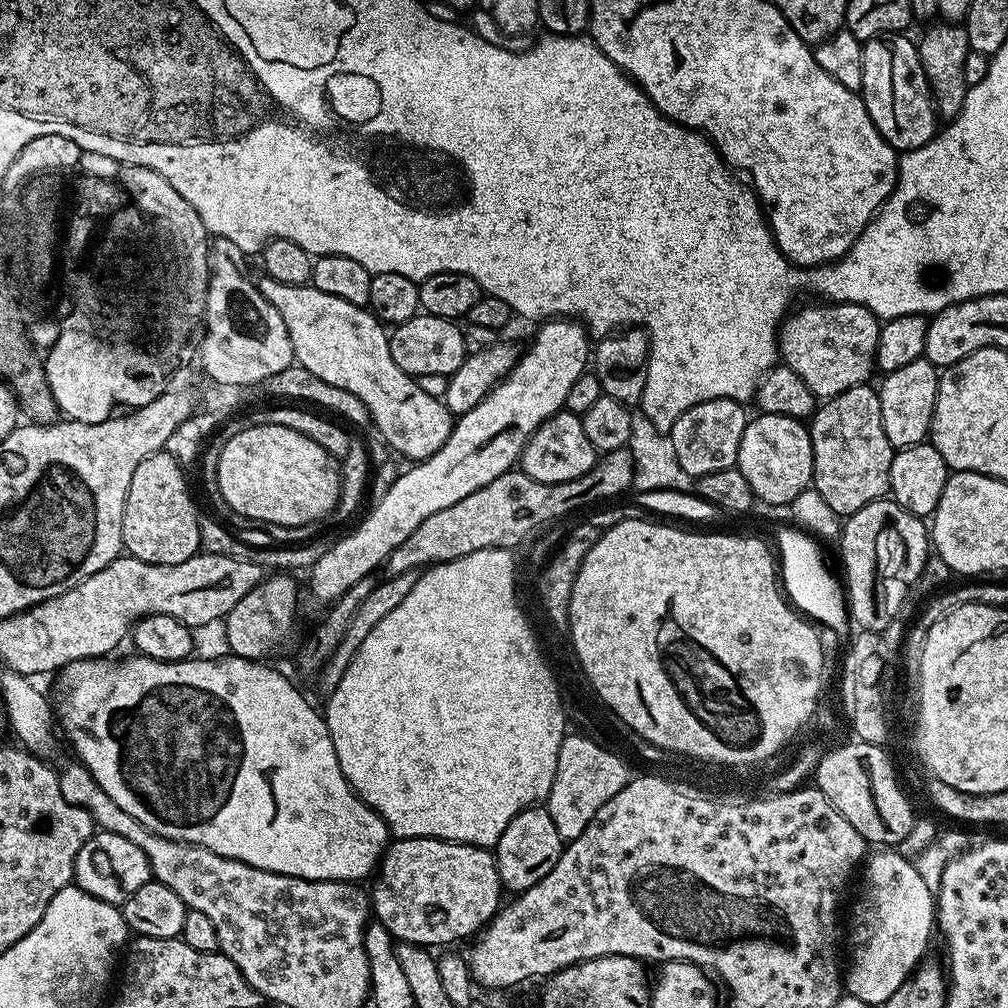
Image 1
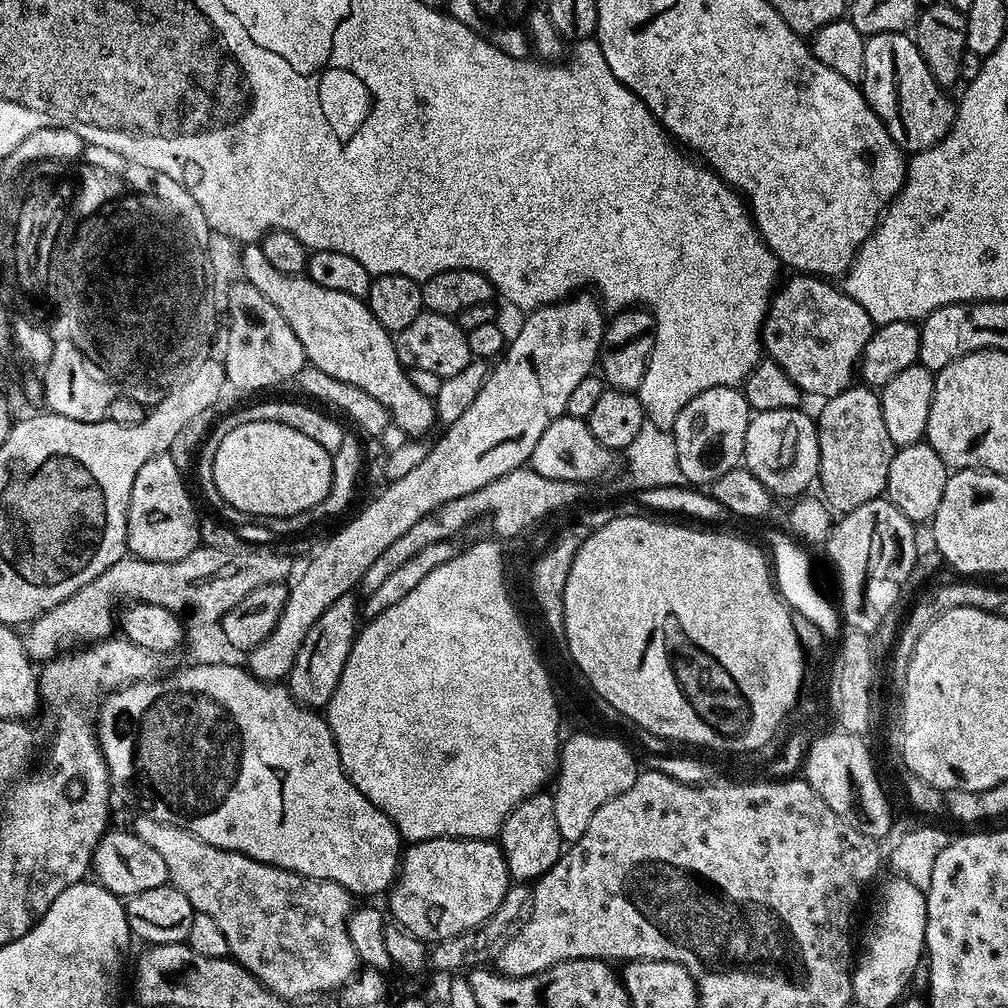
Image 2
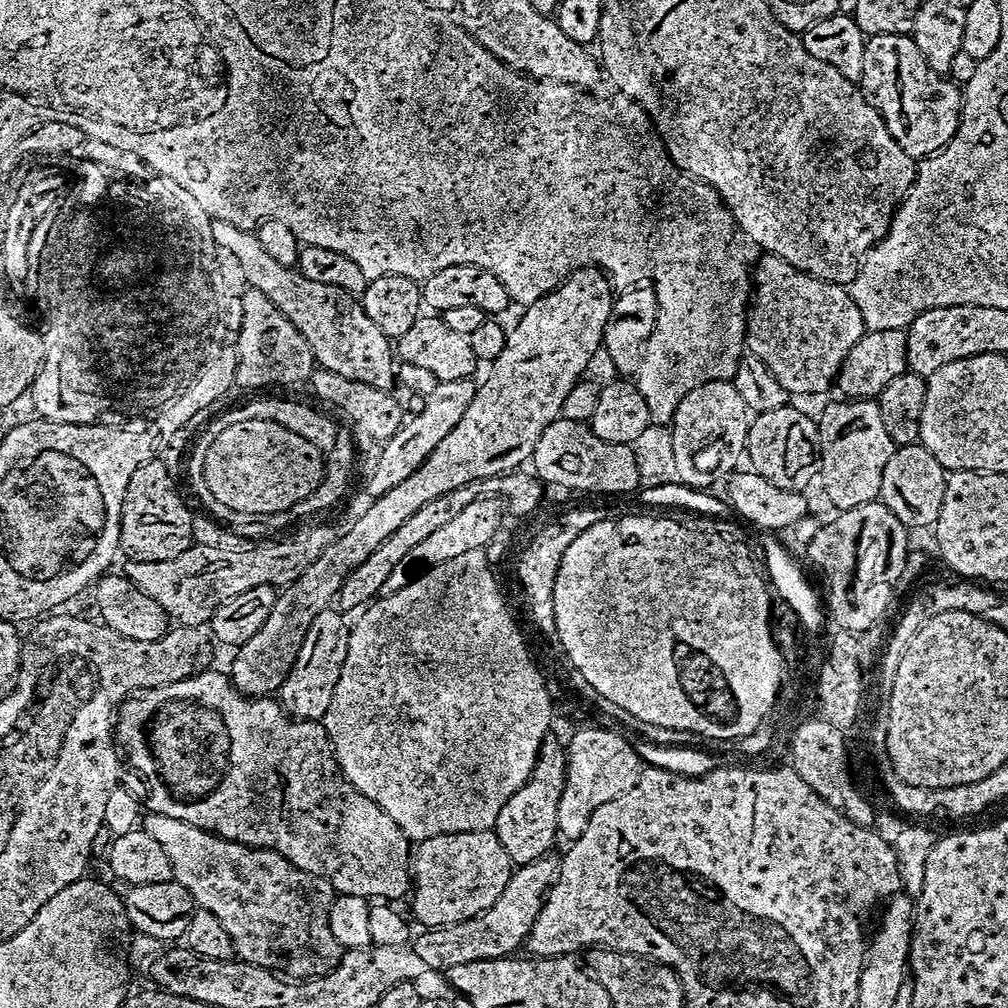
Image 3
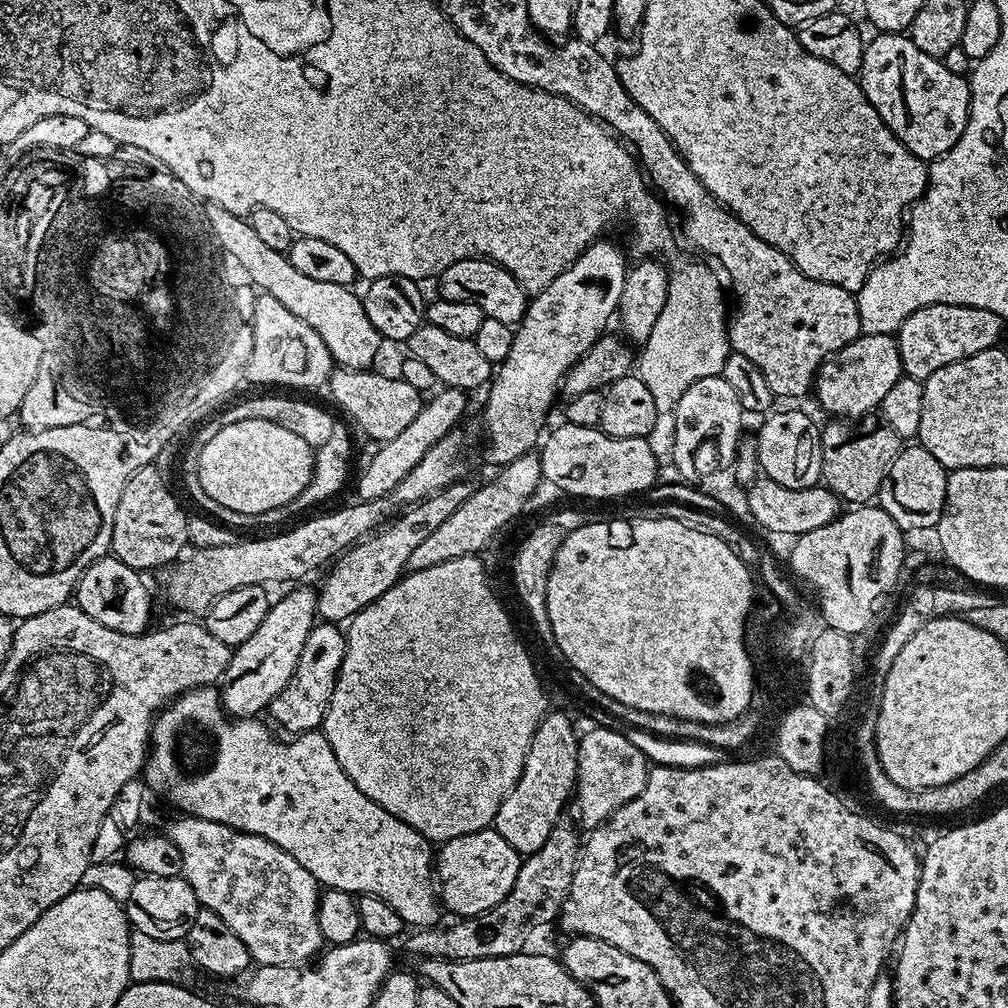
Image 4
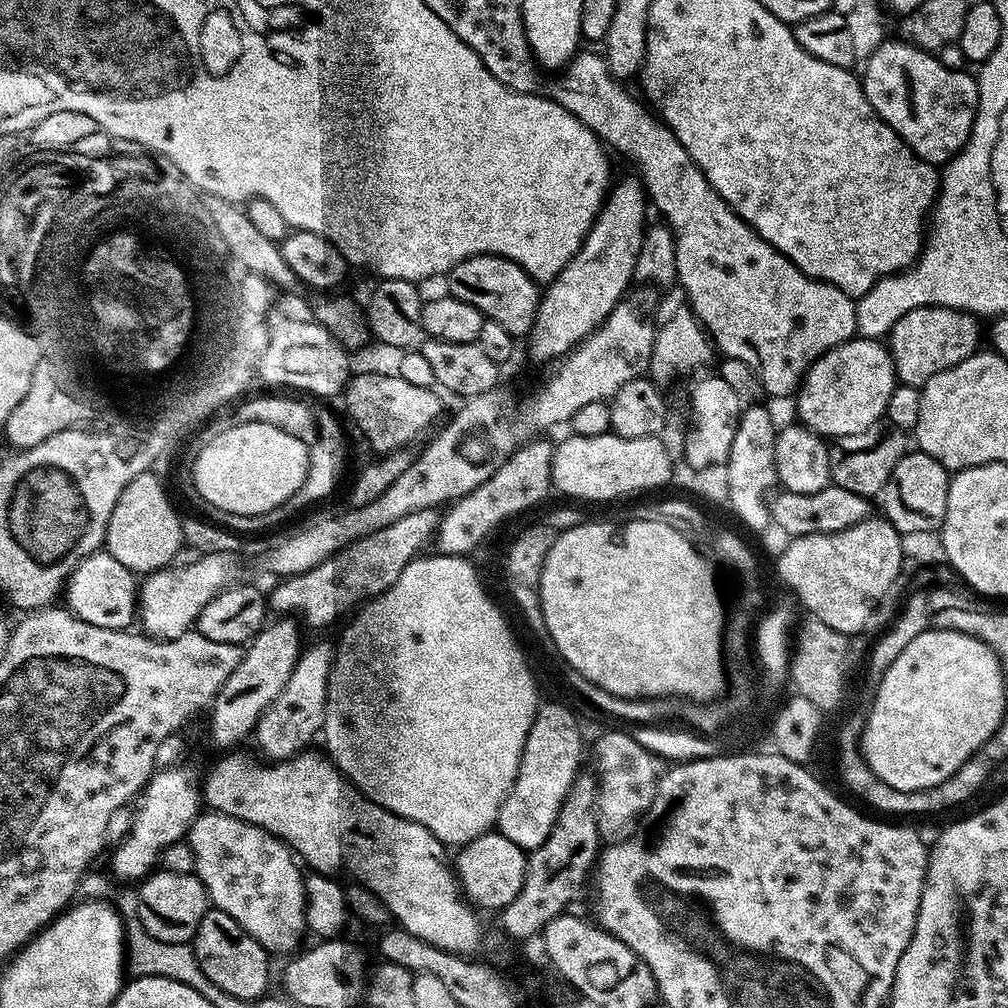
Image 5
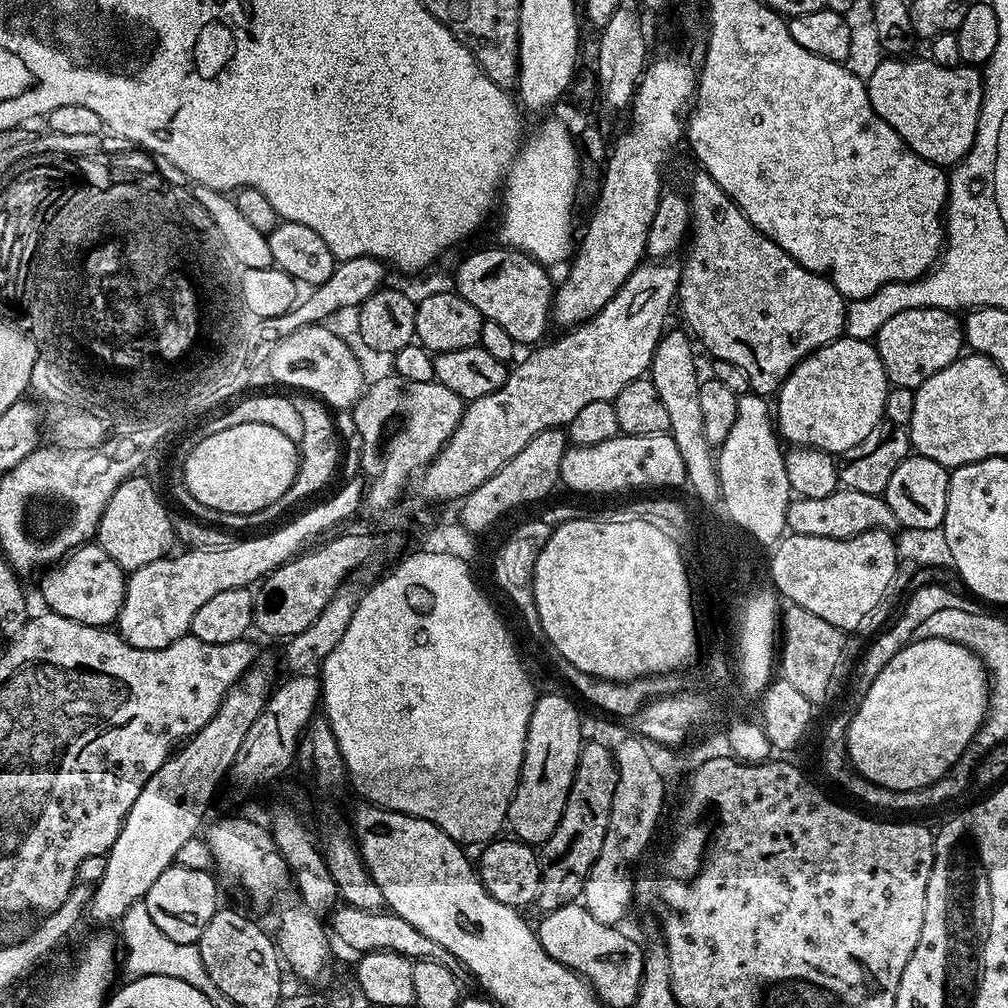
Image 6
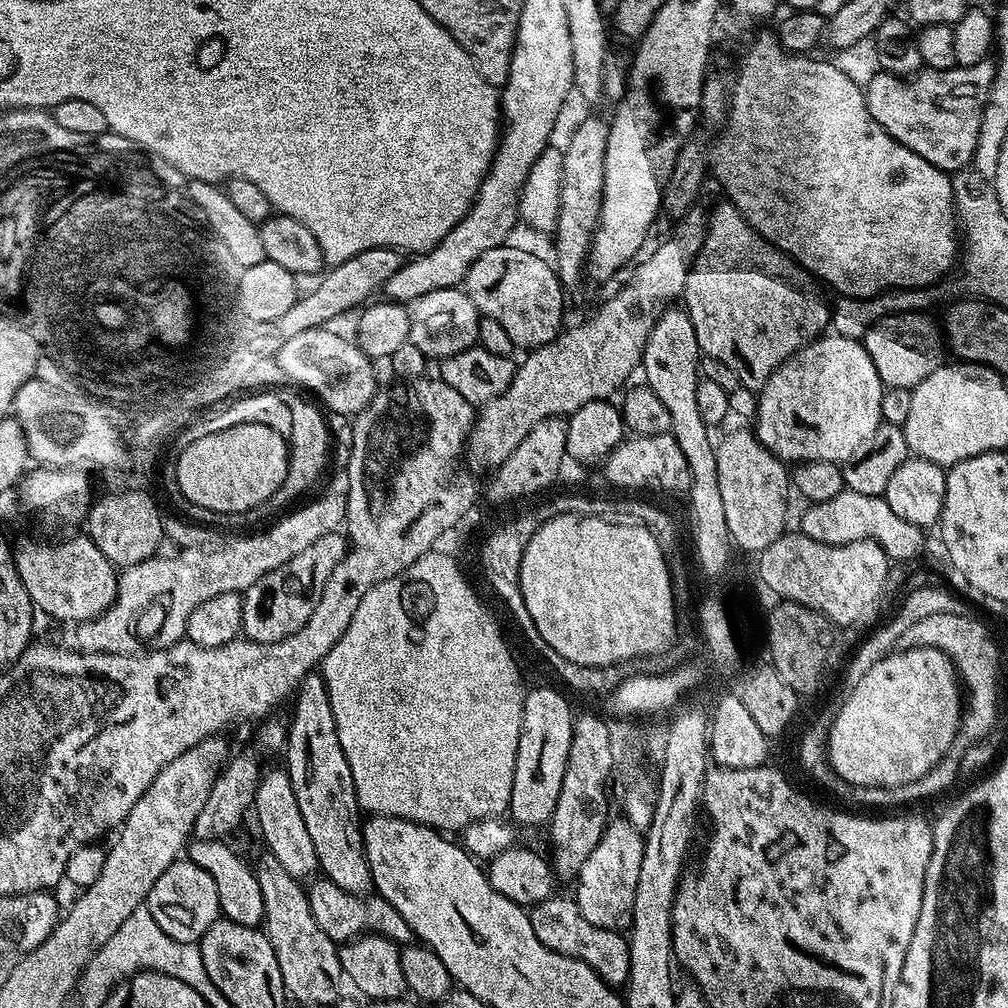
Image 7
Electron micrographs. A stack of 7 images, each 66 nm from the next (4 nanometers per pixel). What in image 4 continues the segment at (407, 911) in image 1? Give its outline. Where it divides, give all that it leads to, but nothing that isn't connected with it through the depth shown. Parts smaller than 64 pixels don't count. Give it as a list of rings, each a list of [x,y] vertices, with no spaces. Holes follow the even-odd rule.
[[[492,826],[443,841],[434,856],[434,880],[438,885],[438,900],[443,911],[453,912],[456,918],[467,918],[481,916],[486,910],[498,906],[502,898],[511,894],[521,863],[521,853],[516,852],[514,846],[510,846],[510,842],[506,842],[506,838],[502,838],[502,834],[498,834]]]

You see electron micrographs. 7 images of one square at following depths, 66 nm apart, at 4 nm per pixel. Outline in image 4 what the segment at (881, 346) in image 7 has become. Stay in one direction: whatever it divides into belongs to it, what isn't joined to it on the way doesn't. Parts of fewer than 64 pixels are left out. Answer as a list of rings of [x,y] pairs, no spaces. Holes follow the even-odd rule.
[[[949,304],[922,306],[922,310],[914,310],[914,314],[910,314],[910,318],[902,322],[899,332],[895,333],[903,375],[926,381],[934,370],[942,370],[942,366],[950,366],[950,362],[997,347],[1004,328],[1006,321],[990,310]]]

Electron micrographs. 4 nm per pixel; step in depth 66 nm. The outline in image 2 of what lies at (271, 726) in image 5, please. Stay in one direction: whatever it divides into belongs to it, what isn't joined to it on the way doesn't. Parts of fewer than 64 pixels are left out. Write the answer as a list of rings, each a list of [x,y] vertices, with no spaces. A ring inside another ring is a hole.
[[[349,594],[338,598],[338,602],[330,602],[326,610],[322,610],[322,618],[310,626],[310,634],[306,634],[306,642],[302,642],[302,650],[298,650],[298,658],[294,658],[294,666],[286,677],[286,687],[305,708],[313,710],[327,709],[330,698],[338,686],[338,678],[342,678],[342,670],[346,666],[346,658],[352,649],[352,643],[358,635],[358,600]]]

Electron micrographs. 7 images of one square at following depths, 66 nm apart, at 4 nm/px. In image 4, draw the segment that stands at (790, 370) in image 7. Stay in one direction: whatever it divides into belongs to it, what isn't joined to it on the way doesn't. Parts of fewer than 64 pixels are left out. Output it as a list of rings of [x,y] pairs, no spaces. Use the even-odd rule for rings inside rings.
[[[869,332],[867,334],[861,334],[856,337],[854,342],[850,342],[842,350],[838,350],[829,360],[824,361],[823,366],[821,366],[820,371],[816,373],[816,379],[814,381],[814,396],[820,399],[820,404],[828,412],[833,412],[833,417],[836,418],[852,418],[848,416],[864,416],[867,412],[875,413],[880,407],[882,398],[886,398],[886,393],[890,391],[890,386],[894,386],[894,382],[898,382],[902,375],[902,369],[900,366],[900,355],[898,354],[898,346],[896,345],[895,335],[886,332]]]

